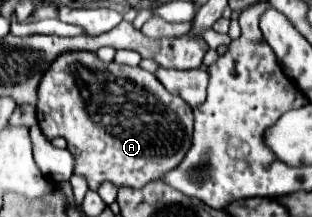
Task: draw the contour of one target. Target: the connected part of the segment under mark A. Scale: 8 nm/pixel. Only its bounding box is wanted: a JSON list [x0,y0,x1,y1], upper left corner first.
[38,51,194,191]

